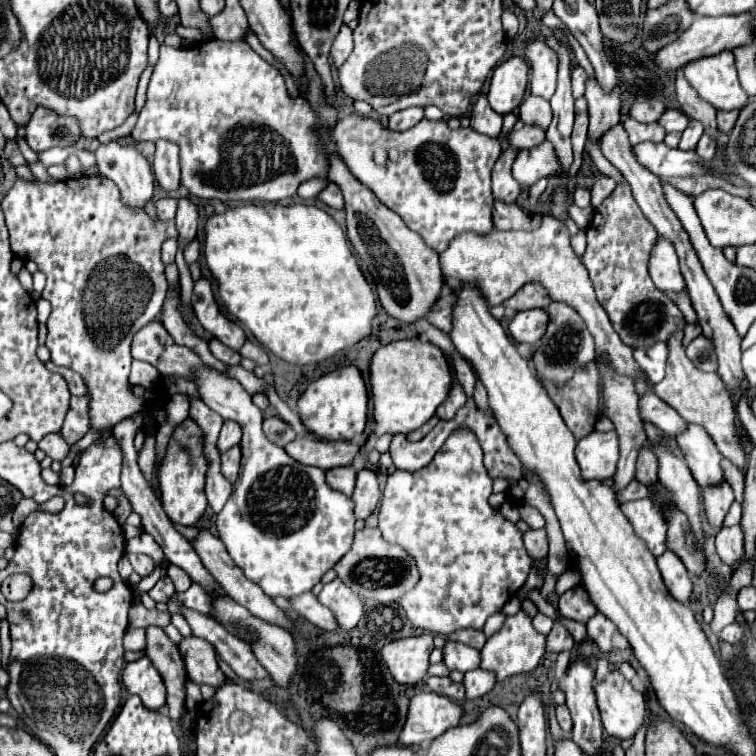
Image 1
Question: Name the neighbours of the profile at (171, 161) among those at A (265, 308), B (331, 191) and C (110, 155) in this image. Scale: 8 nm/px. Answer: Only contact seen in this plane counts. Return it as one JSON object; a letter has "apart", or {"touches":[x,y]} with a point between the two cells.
{"A":"apart","B":"apart","C":{"touches":[153,175]}}

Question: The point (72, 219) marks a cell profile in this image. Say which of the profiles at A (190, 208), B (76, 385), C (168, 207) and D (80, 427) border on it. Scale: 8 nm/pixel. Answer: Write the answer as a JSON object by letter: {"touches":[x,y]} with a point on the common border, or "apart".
{"A":{"touches":[176,228]},"B":{"touches":[73,371]},"C":{"touches":[166,220]},"D":{"touches":[89,410]}}

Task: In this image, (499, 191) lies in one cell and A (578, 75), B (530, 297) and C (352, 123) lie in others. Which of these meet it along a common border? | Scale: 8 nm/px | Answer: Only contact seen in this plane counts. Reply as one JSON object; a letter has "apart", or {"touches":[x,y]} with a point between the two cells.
{"A":"apart","B":"apart","C":{"touches":[490,177]}}

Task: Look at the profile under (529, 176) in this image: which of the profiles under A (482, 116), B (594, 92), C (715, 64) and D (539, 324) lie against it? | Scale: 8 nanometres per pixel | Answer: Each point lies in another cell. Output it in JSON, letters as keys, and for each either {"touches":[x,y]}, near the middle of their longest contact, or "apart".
{"A":"apart","B":"apart","C":"apart","D":"apart"}

